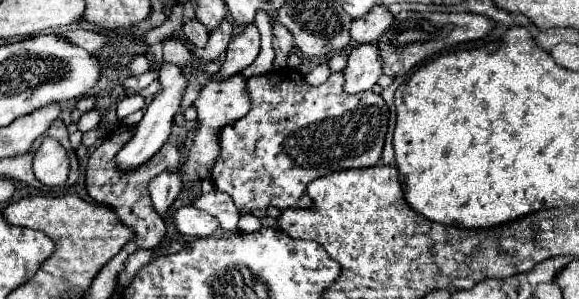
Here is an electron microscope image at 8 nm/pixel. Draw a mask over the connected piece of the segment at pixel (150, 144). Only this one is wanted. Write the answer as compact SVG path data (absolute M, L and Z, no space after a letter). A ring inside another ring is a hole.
M164 63L160 67L160 83L162 83L162 91L150 101L150 105L146 107L144 111L144 117L142 121L134 127L134 135L132 139L118 151L116 155L116 167L118 171L122 173L132 173L136 171L138 167L146 165L160 149L162 145L166 143L166 139L170 137L170 131L172 131L172 119L180 107L180 101L182 101L182 95L184 95L184 89L186 89L186 79L180 71L180 67L172 65L172 63Z

